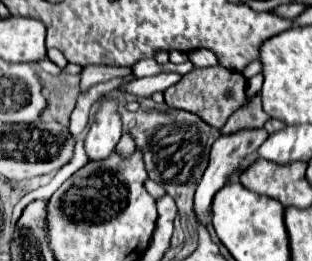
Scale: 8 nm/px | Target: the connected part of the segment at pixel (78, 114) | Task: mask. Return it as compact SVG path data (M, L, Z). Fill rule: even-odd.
M133 74L121 76L121 78L113 78L113 80L109 80L109 82L103 82L103 84L97 84L97 86L93 86L93 88L89 88L87 94L81 94L81 96L79 96L79 102L77 102L77 106L75 106L73 114L71 114L69 132L71 132L73 136L79 136L79 134L85 130L85 126L87 126L87 122L89 122L89 110L91 110L91 106L99 100L101 92L117 90L117 88L121 88L123 84L131 82L131 80L135 80Z

